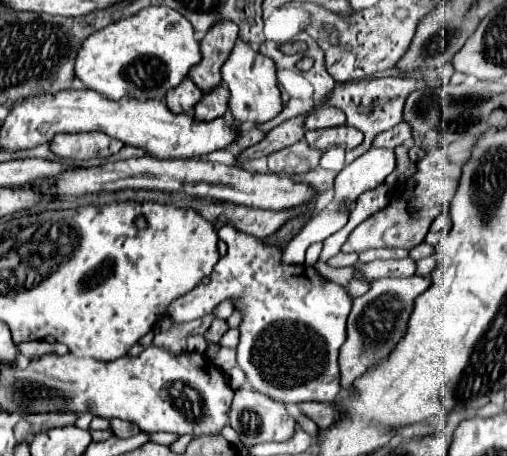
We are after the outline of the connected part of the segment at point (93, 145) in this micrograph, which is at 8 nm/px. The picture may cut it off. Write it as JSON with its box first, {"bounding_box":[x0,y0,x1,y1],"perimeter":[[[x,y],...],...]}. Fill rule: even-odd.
{"bounding_box":[49,131,123,161],"perimeter":[[[89,131],[89,133],[73,133],[73,135],[59,133],[49,143],[49,147],[61,159],[85,161],[85,159],[93,159],[93,157],[115,155],[123,147],[123,143],[101,131]]]}

